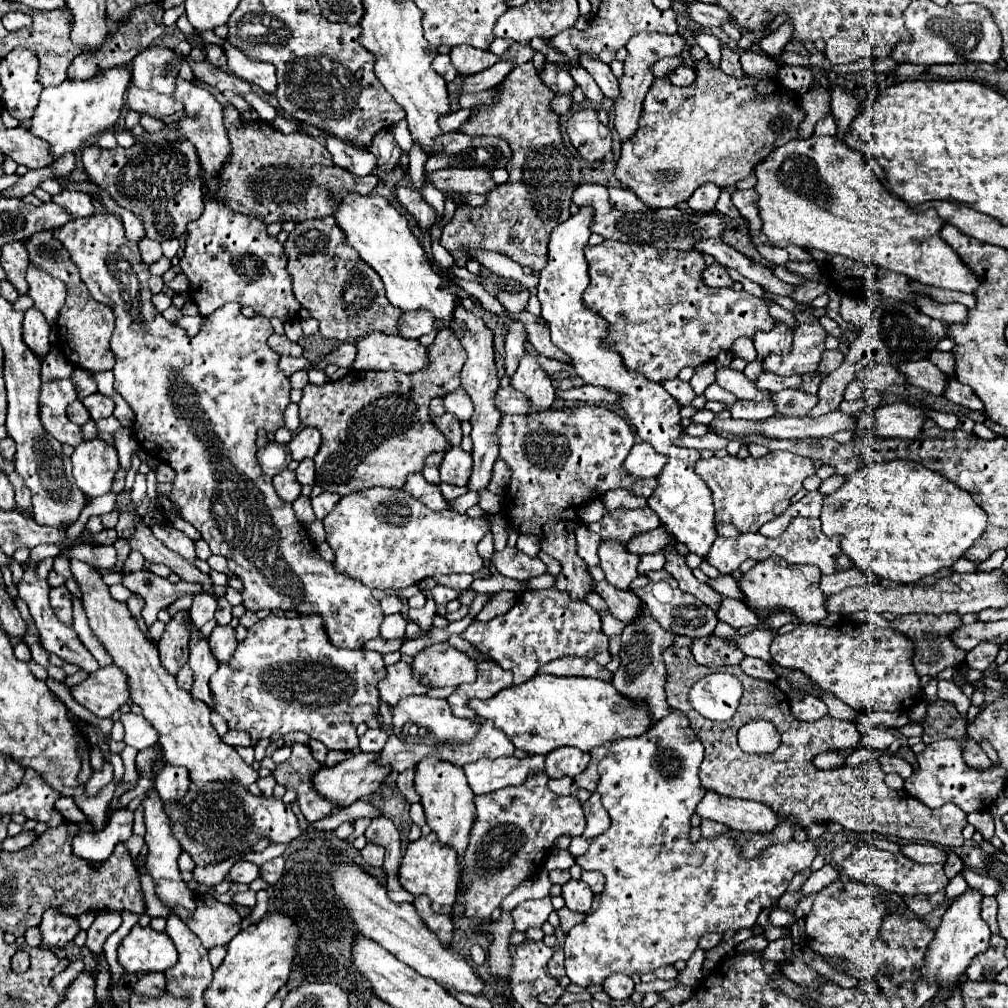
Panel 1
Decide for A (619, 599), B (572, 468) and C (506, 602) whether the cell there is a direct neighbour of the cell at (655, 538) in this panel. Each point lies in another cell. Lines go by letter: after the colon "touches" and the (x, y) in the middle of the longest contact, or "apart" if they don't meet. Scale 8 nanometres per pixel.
A: apart
B: touches (642, 532)
C: apart

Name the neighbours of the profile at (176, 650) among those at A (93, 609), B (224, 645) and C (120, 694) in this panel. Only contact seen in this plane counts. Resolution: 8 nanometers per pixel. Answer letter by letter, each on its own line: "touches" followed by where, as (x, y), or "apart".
A: touches (162, 664)
B: apart
C: apart

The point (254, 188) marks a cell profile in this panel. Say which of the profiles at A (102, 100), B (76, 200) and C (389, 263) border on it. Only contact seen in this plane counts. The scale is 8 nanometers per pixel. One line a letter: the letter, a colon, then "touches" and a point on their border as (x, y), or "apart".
A: apart
B: apart
C: touches (357, 193)

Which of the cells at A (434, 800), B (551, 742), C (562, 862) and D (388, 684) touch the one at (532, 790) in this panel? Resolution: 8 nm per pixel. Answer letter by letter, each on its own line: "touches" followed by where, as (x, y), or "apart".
A: touches (470, 828)
B: apart
C: touches (546, 856)
D: apart

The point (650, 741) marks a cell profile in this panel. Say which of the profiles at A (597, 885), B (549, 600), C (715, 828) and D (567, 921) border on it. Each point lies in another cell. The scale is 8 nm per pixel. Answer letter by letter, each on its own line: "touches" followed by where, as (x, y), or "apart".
A: touches (603, 876)
B: apart
C: touches (714, 837)
D: touches (577, 924)

